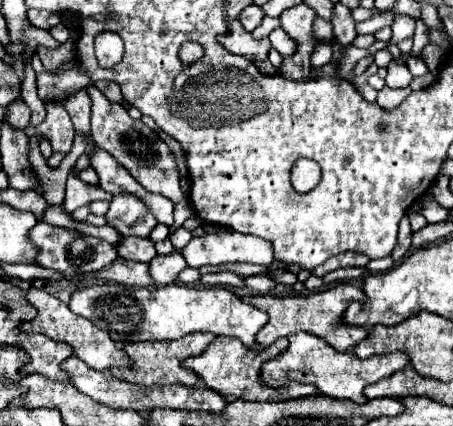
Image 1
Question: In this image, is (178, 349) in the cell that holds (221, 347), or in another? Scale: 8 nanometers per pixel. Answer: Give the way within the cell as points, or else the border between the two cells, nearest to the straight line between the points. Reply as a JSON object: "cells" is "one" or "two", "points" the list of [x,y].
{"cells":"two","points":[[200,383],[196,372],[183,365],[184,360],[203,354],[204,350],[217,337]]}

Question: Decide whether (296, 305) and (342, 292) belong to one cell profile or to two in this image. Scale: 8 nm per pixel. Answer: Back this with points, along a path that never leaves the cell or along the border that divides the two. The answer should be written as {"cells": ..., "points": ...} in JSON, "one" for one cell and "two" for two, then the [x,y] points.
{"cells":"one","points":[[320,306]]}

